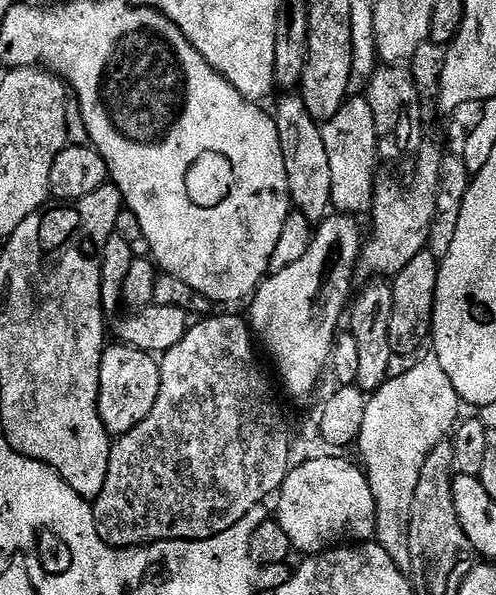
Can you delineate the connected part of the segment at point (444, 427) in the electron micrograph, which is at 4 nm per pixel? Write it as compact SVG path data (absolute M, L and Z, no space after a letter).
M434 355L422 357L411 363L416 365L409 366L404 373L388 376L383 386L368 396L365 423L361 423L361 435L357 442L357 450L363 456L361 468L367 475L375 500L378 544L404 571L411 567L409 523L417 479L421 479L421 467L425 467L429 451L448 440L461 421L461 402L453 383L449 383L449 375L445 375Z

